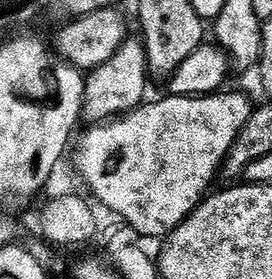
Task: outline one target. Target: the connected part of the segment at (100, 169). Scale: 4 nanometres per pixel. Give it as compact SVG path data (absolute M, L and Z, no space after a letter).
M217 92L212 95L196 95L196 96L178 96L168 94L165 100L160 100L157 104L151 102L145 103L143 106L136 108L132 112L126 112L122 116L115 117L107 122L97 123L84 137L80 140L80 145L76 148L76 168L84 175L84 180L88 183L88 188L105 204L108 212L117 211L122 214L125 225L132 227L134 231L141 232L144 236L160 236L167 237L169 232L173 232L187 216L194 211L200 204L207 192L213 187L211 186L216 174L221 173L223 162L229 154L229 150L233 148L234 142L237 141L238 134L242 132L242 127L246 126L246 122L252 117L254 104L251 104L248 97L238 92Z

